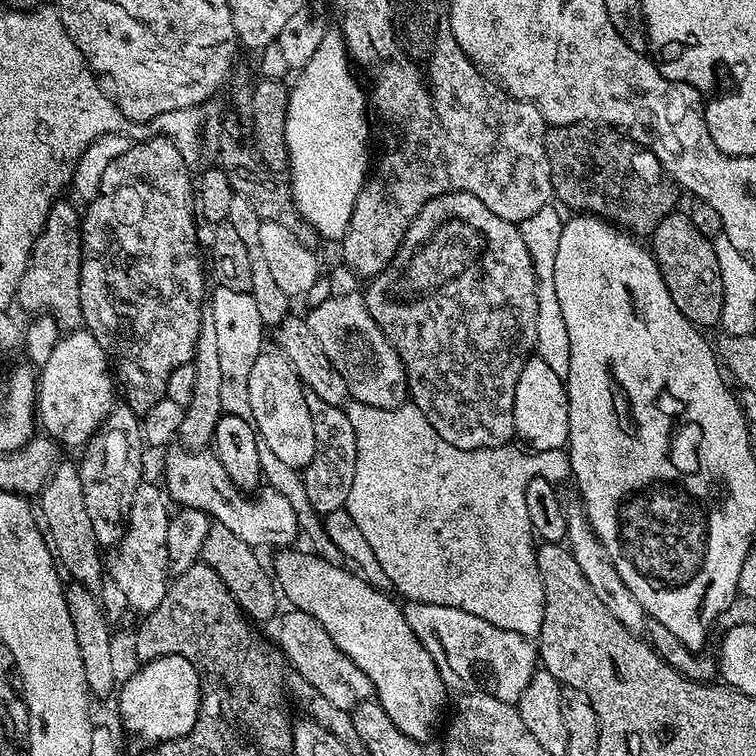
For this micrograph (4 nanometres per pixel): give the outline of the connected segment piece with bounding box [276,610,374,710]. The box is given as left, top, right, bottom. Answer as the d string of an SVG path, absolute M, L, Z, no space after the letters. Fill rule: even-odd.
M288 610L276 628L276 636L280 639L278 648L283 652L285 661L302 679L310 682L310 686L318 690L326 702L331 702L341 710L351 710L373 699L370 678L334 644L326 630L310 614Z

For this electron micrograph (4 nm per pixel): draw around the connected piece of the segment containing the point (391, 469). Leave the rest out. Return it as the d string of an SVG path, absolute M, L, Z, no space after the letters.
M352 402L346 411L356 439L354 486L350 486L346 509L370 544L391 587L397 588L405 601L454 606L502 630L529 638L539 637L544 591L536 561L538 540L526 510L526 486L530 486L535 476L553 482L567 481L572 471L567 451L559 448L523 456L516 446L458 450L458 446L450 446L450 442L426 422L426 414L411 402L399 408Z

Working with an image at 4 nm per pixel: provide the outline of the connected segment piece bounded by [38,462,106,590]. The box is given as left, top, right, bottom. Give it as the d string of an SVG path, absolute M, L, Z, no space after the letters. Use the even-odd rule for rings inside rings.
M75 463L57 464L51 478L38 493L38 516L46 529L47 539L59 567L65 573L68 571L73 581L83 584L89 590L96 590L100 579L105 579L106 564L103 559L100 561L102 549L96 543L94 526L90 526L90 518L86 515L86 501L82 498L83 485L79 467Z

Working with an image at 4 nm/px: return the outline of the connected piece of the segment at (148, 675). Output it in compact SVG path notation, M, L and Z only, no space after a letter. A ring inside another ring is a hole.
M159 656L139 665L140 669L121 683L120 716L136 736L151 742L174 740L185 736L200 713L200 676L194 666L180 656Z

